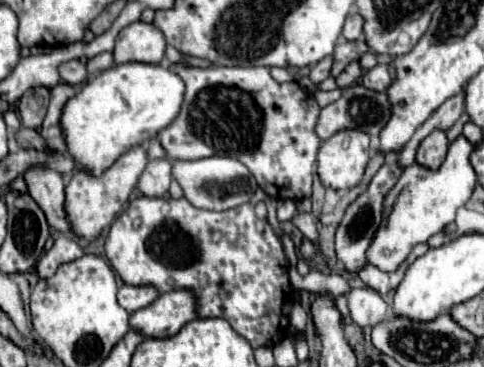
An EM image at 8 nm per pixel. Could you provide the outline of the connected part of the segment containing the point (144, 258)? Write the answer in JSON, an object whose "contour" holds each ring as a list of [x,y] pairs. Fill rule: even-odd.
{"contour":[[[139,197],[115,219],[105,237],[105,257],[117,275],[129,285],[153,285],[161,293],[171,289],[193,289],[199,297],[199,317],[221,317],[245,337],[253,349],[273,347],[289,331],[289,313],[293,307],[293,287],[289,283],[289,261],[283,253],[281,239],[265,219],[255,215],[255,207],[245,203],[223,213],[193,207],[181,199]],[[135,221],[141,221],[135,227]]]}

